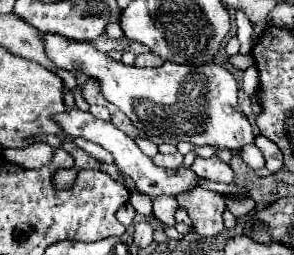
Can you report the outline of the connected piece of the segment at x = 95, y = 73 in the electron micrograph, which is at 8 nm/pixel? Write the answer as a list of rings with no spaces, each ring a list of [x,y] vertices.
[[[42,34],[42,44],[46,56],[56,68],[72,74],[80,72],[96,80],[102,96],[118,106],[140,132],[152,138],[172,138],[176,142],[186,140],[194,146],[210,144],[232,152],[240,152],[246,144],[254,142],[248,118],[236,108],[238,84],[224,66],[202,64],[194,68],[164,62],[160,68],[138,68],[112,60],[90,42],[78,42],[58,34]]]

